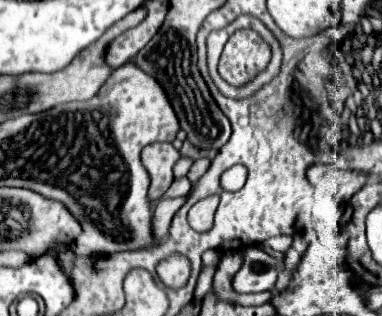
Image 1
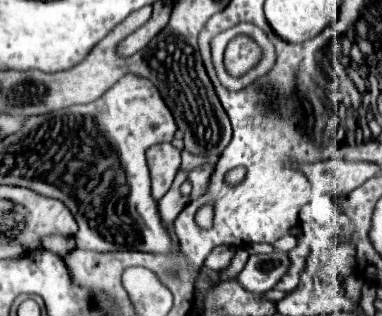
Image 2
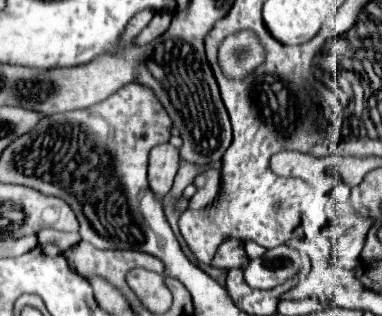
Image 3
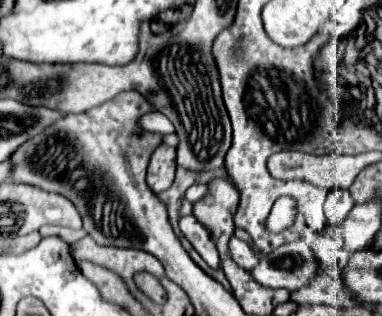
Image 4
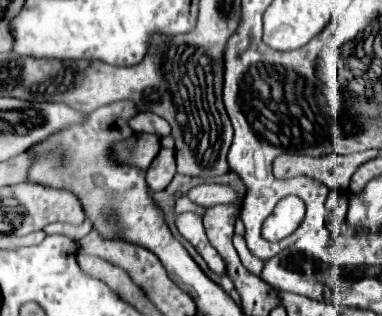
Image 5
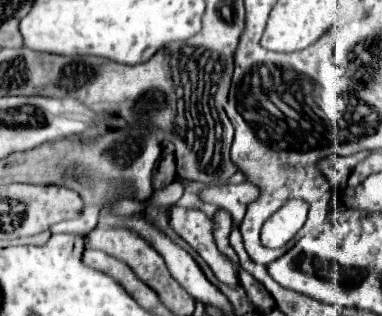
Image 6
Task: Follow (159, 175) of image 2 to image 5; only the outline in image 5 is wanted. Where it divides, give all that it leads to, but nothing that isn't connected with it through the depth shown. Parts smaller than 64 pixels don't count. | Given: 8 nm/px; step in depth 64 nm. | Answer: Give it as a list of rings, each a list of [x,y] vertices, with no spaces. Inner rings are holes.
[[[162,148],[158,156],[154,158],[152,166],[146,172],[146,182],[152,192],[164,190],[170,184],[176,174],[175,152],[168,152],[168,148]]]

